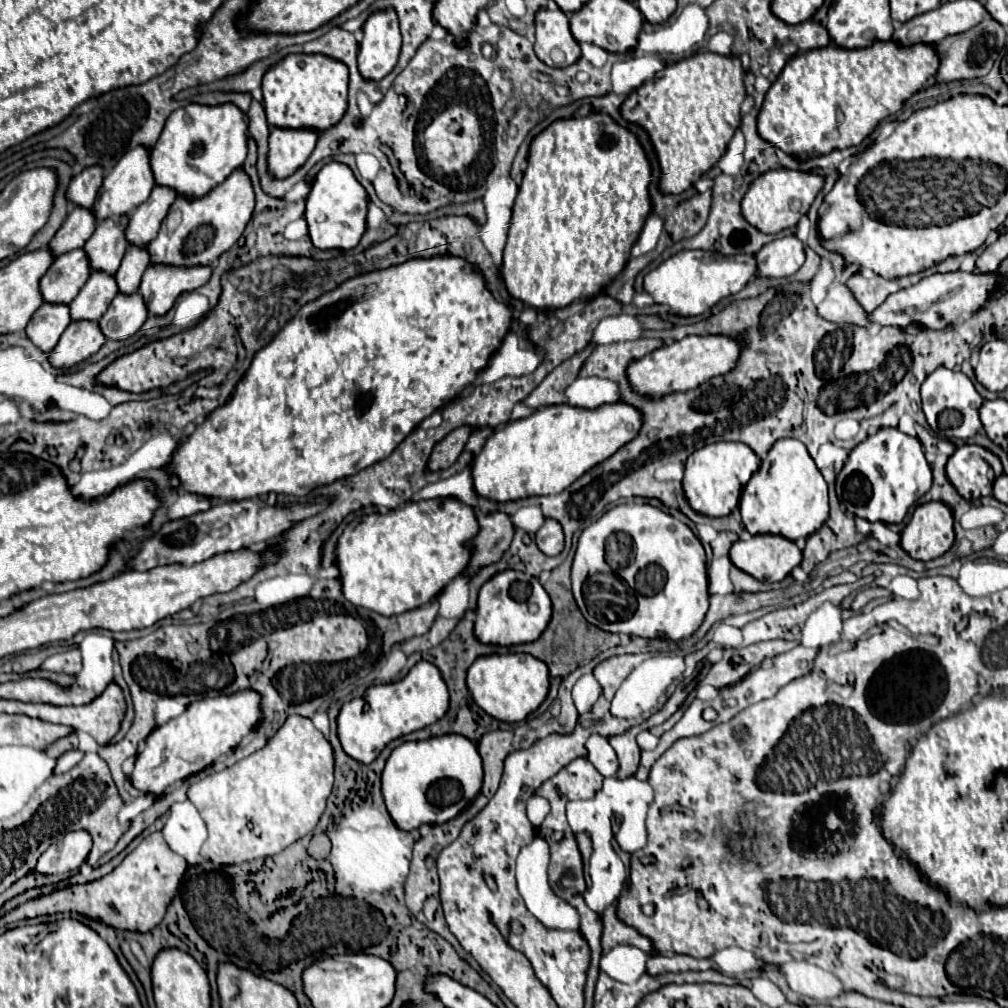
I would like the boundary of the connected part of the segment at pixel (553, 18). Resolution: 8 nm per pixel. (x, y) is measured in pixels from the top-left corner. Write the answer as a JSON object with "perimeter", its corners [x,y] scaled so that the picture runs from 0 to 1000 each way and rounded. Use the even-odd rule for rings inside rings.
{"perimeter":[[[536,9],[532,13],[532,41],[530,51],[546,66],[567,64],[575,57],[575,45],[565,33],[563,17],[556,9]],[[554,49],[560,53],[560,61],[552,63],[548,51]]]}

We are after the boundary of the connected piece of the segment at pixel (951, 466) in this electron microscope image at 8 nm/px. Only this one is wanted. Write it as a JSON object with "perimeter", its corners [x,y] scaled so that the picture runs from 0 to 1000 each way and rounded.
{"perimeter":[[[954,441],[940,455],[938,469],[948,487],[958,497],[966,497],[984,489],[982,471],[994,471],[994,459],[972,441]]]}

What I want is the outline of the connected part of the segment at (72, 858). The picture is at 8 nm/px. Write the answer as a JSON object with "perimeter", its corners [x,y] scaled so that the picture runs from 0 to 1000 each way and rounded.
{"perimeter":[[[69,824],[58,836],[50,838],[38,852],[36,864],[40,866],[65,866],[79,860],[91,842],[91,830],[87,824]]]}

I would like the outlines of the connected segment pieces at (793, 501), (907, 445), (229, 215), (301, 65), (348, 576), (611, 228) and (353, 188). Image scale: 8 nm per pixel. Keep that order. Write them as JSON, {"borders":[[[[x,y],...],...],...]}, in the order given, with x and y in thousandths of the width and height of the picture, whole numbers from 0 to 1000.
{"borders":[[[[792,436],[770,438],[754,465],[740,479],[732,503],[744,531],[766,529],[792,537],[806,531],[806,527],[812,527],[817,515],[821,515],[821,485],[798,439]]],[[[873,426],[871,430],[863,432],[859,438],[855,438],[851,443],[845,445],[845,449],[841,451],[841,457],[831,469],[829,491],[837,501],[837,505],[849,513],[855,513],[861,517],[895,519],[903,501],[911,497],[923,485],[923,481],[925,481],[925,467],[921,457],[917,455],[915,439],[911,438],[911,434],[903,434],[891,426]]],[[[236,166],[232,168],[224,180],[214,184],[202,195],[187,197],[177,193],[169,211],[161,219],[157,235],[149,241],[147,249],[151,261],[167,261],[167,263],[208,263],[222,249],[226,249],[240,233],[246,223],[250,209],[254,203],[252,186],[248,174]]],[[[288,53],[270,64],[260,76],[262,108],[266,122],[272,126],[310,126],[323,128],[343,110],[345,66],[319,53]]],[[[448,493],[407,497],[393,507],[349,517],[335,537],[339,588],[349,600],[383,612],[419,602],[462,564],[468,551],[464,537],[474,527],[470,505]]],[[[587,108],[585,114],[563,116],[563,118],[554,118],[550,122],[546,122],[538,132],[534,132],[530,136],[530,140],[526,144],[524,166],[520,170],[520,178],[516,182],[514,195],[510,201],[510,209],[508,209],[508,221],[506,221],[504,241],[502,241],[500,259],[498,259],[498,275],[500,275],[500,283],[502,283],[504,291],[512,297],[518,297],[522,303],[526,303],[530,307],[546,307],[546,305],[558,307],[558,305],[565,303],[569,297],[585,295],[585,293],[591,293],[593,289],[597,289],[607,279],[607,275],[619,267],[619,263],[625,255],[625,247],[637,229],[639,217],[647,209],[647,199],[645,199],[645,191],[643,191],[645,180],[647,180],[647,166],[645,166],[643,154],[637,148],[633,136],[623,126],[611,122],[605,114],[593,112]]],[[[327,160],[323,162],[304,195],[304,219],[308,227],[308,235],[312,245],[315,247],[349,247],[355,243],[361,227],[363,227],[363,207],[365,193],[361,186],[353,180],[349,168],[341,162]]]]}

